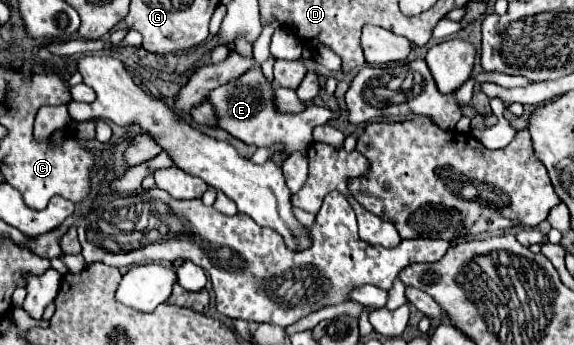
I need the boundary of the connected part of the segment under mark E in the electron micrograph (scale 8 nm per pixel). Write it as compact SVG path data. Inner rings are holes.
M249 69L239 79L225 83L211 91L209 101L215 105L215 111L219 115L219 125L233 137L245 141L247 145L255 147L269 147L269 145L283 145L285 153L293 151L305 151L313 143L311 131L317 125L325 125L333 115L327 107L319 107L315 103L309 103L305 111L291 115L291 113L277 113L273 105L273 87L263 77L259 69Z

